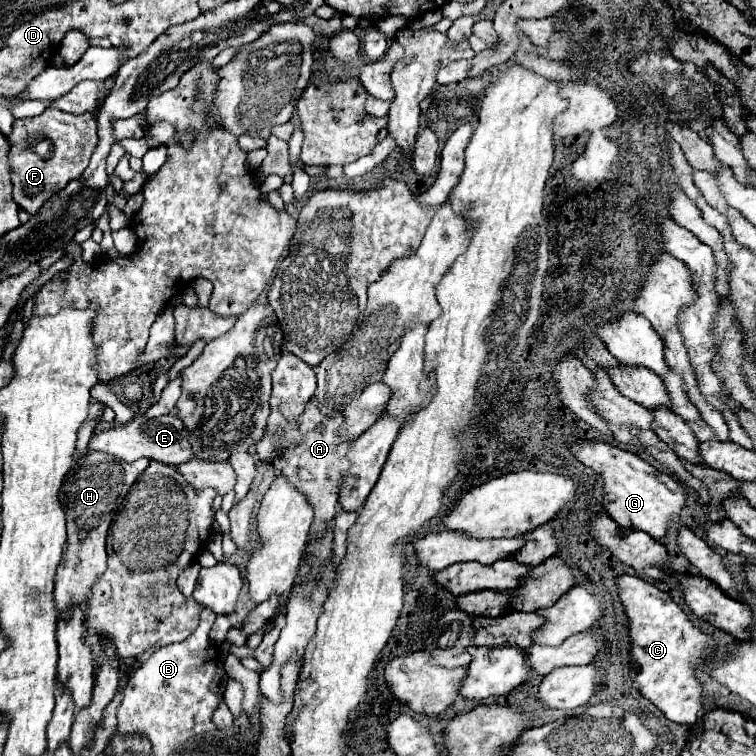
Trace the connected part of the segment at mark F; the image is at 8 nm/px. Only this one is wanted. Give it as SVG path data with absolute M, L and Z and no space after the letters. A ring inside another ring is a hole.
M47 108L39 116L15 120L11 136L7 136L7 142L13 198L23 210L35 214L53 194L63 190L69 180L81 178L89 164L89 156L95 148L91 144L97 142L97 124L93 120L93 114L89 112L77 116L59 108ZM49 140L53 144L53 152L49 150Z

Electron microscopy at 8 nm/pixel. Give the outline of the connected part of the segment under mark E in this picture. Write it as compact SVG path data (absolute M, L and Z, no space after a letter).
M135 416L127 424L95 432L87 448L113 454L127 462L133 462L139 458L149 458L149 460L163 462L169 466L177 466L177 464L183 464L193 458L191 444L189 444L189 432L185 430L183 422L177 420L175 416L159 416L159 418L151 418L151 420L143 420L143 416Z

